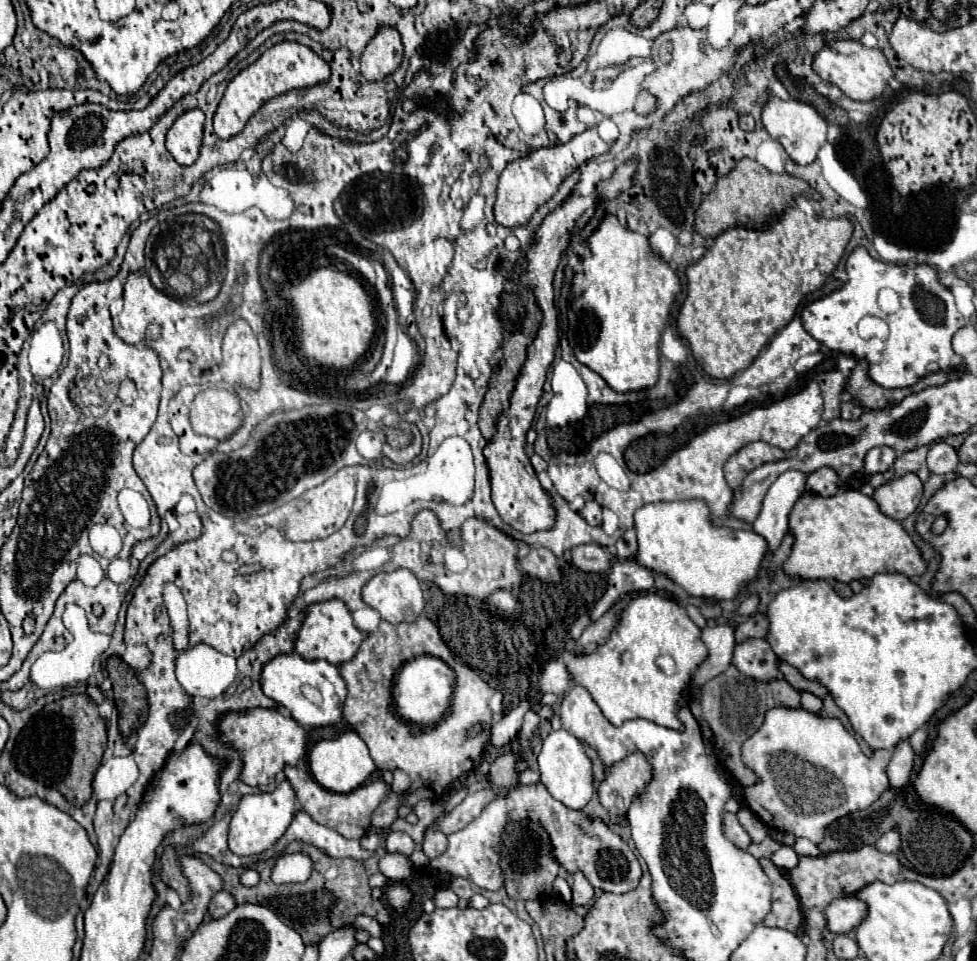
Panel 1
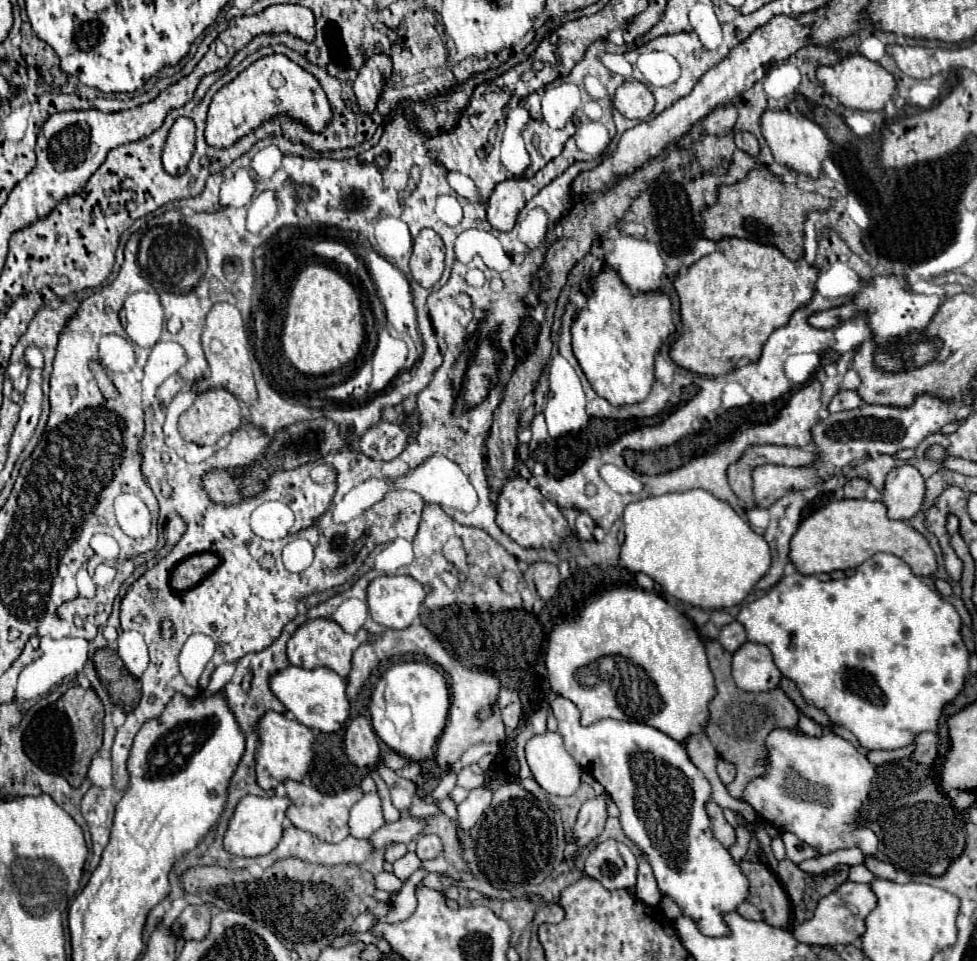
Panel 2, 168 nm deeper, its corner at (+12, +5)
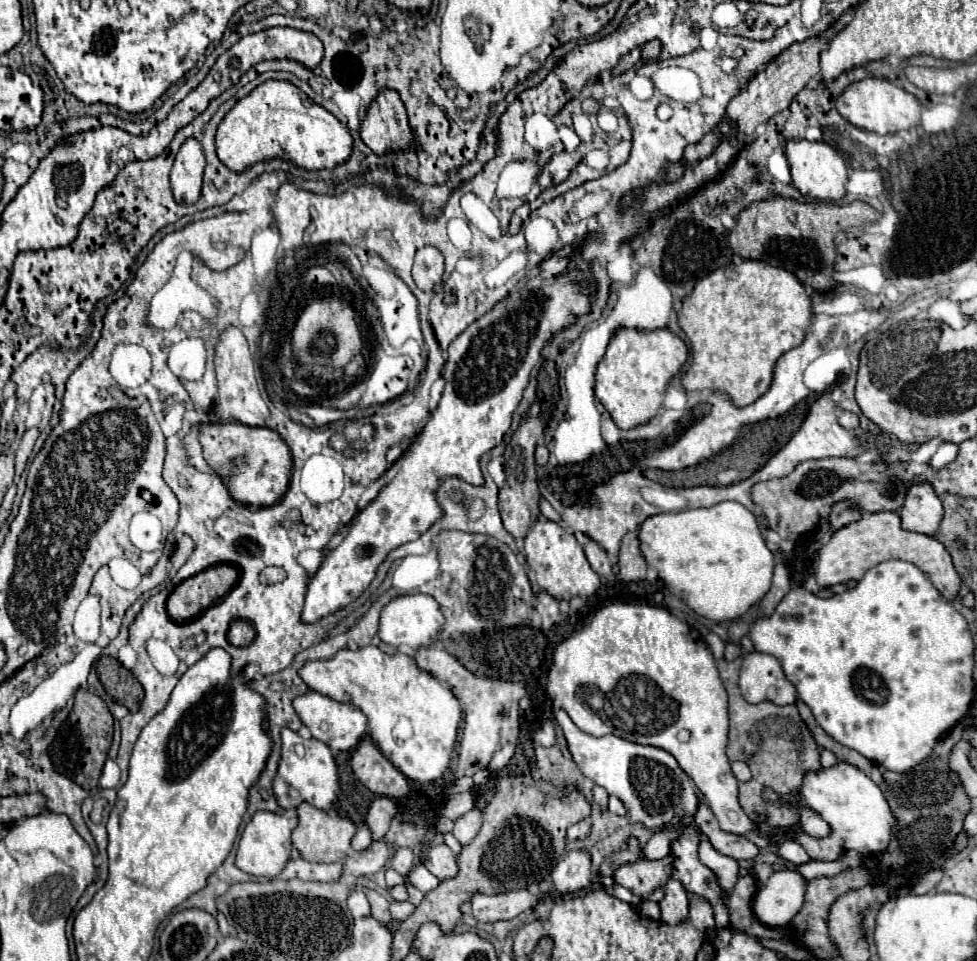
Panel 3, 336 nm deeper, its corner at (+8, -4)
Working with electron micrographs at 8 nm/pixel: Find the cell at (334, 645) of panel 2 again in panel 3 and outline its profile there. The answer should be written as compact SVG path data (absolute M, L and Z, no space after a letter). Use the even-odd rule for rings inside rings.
M375 645L357 651L339 649L329 659L307 661L299 669L299 677L317 693L355 703L367 715L369 737L405 777L435 781L449 767L461 723L461 705L449 687L421 671L409 655L387 655Z

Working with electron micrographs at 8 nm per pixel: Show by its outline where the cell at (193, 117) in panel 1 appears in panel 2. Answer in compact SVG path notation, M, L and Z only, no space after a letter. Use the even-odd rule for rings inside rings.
M191 118L175 120L167 144L163 150L163 166L171 176L179 176L187 170L187 164L195 150L195 124Z

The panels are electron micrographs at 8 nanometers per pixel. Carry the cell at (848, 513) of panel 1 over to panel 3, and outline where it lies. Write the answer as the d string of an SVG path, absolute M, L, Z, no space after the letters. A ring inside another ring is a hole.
M891 511L869 513L863 519L837 529L827 541L827 545L821 545L821 549L815 553L815 559L809 563L809 567L813 569L813 575L819 587L831 587L837 583L859 581L869 567L875 567L877 563L883 563L889 559L903 559L903 561L917 565L931 579L935 589L945 599L949 601L955 599L961 579L957 571L953 569L951 557L945 551L945 547L929 535L911 533L911 531L901 529L899 515Z

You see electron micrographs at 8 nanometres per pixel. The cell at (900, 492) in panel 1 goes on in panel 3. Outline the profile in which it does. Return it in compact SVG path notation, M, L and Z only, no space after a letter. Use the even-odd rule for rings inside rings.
M921 481L907 489L899 515L901 515L901 525L907 531L935 535L943 517L943 507L933 487L927 481Z

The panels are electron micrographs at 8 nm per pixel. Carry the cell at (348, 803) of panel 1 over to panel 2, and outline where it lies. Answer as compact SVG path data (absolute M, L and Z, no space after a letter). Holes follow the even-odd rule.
M287 780L285 782L285 790L287 796L291 800L289 810L287 810L287 818L291 820L293 826L313 834L315 838L321 838L321 842L341 842L343 838L349 836L349 826L347 826L347 818L349 818L349 810L351 806L363 796L361 788L349 788L341 794L321 794L315 786L311 786L309 782L293 782Z

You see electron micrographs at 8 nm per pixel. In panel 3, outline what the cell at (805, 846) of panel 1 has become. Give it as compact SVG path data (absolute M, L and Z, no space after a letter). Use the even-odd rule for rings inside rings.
M791 839L783 841L783 843L777 845L773 851L775 851L779 857L787 859L789 863L793 863L793 865L801 865L801 863L807 863L807 861L809 861L807 851L805 851L799 843L795 843L795 841L791 841Z

